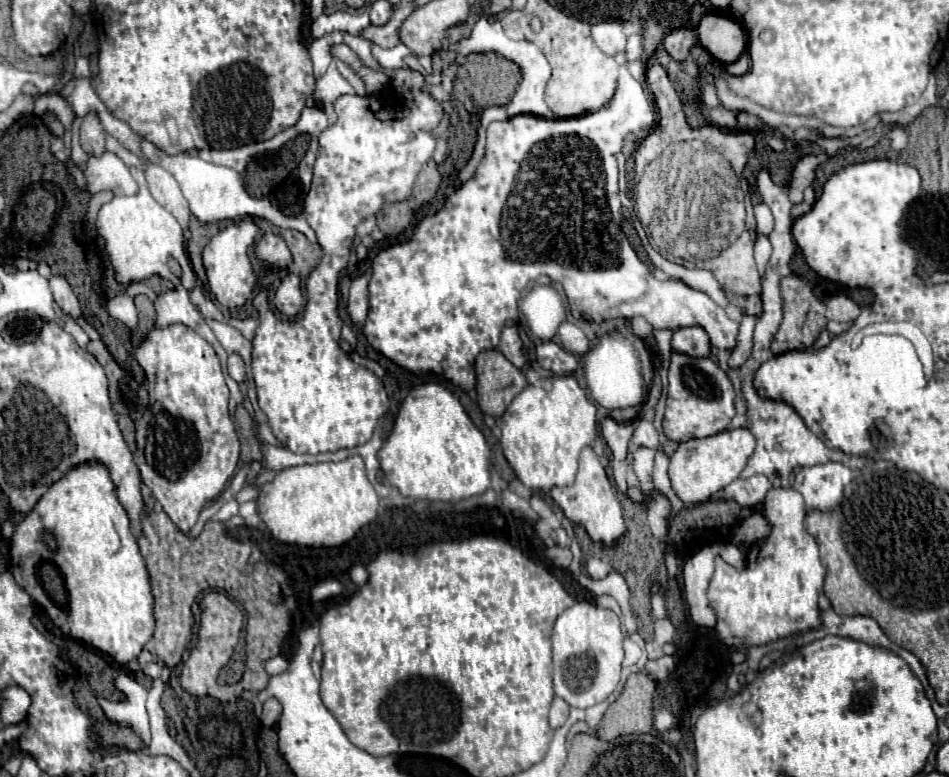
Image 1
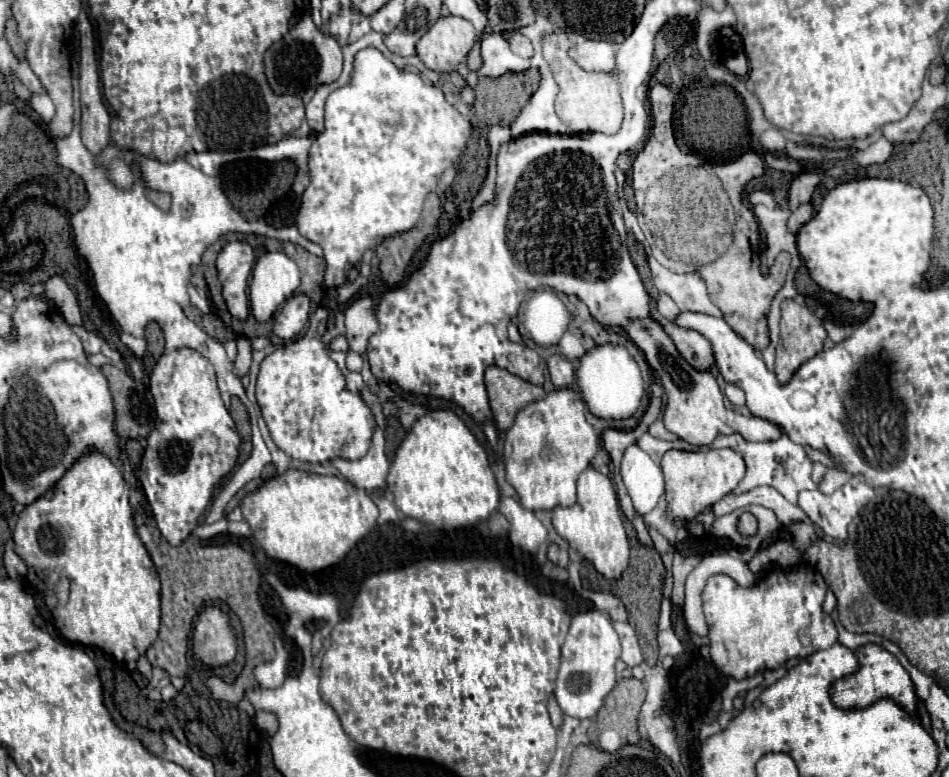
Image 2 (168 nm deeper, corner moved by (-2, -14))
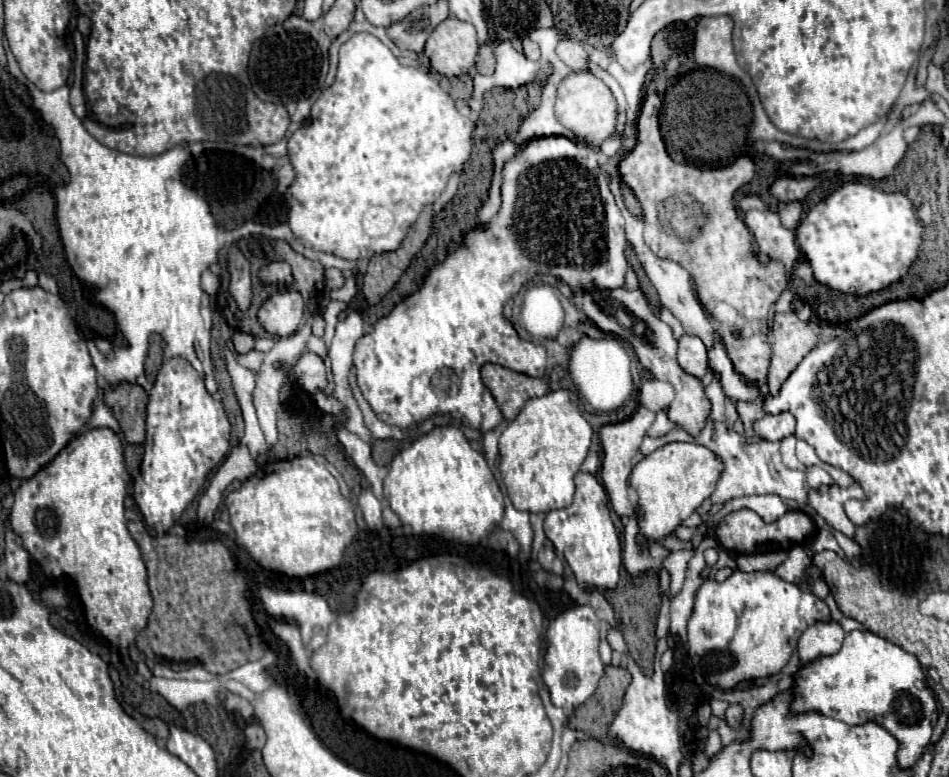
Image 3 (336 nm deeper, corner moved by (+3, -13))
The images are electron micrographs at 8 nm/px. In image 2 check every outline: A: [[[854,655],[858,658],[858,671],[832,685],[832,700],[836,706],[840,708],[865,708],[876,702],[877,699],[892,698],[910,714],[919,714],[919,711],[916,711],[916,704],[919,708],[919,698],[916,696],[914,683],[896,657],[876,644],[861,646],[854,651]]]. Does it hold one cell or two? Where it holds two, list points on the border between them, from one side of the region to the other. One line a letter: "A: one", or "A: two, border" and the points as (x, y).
A: one

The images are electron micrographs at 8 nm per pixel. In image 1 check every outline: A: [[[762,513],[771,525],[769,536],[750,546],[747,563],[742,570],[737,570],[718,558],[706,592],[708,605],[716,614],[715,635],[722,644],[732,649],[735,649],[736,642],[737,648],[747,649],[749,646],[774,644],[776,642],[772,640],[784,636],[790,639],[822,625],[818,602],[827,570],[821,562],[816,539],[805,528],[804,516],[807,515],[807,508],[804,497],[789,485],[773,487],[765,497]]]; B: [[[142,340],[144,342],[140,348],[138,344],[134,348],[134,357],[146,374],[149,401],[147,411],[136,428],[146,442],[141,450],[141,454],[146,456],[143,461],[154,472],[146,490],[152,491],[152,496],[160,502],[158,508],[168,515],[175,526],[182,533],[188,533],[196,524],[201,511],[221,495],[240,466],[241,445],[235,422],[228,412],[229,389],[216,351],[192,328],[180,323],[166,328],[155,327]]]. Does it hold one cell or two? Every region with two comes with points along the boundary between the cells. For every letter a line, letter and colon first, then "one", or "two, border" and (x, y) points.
A: one
B: one

